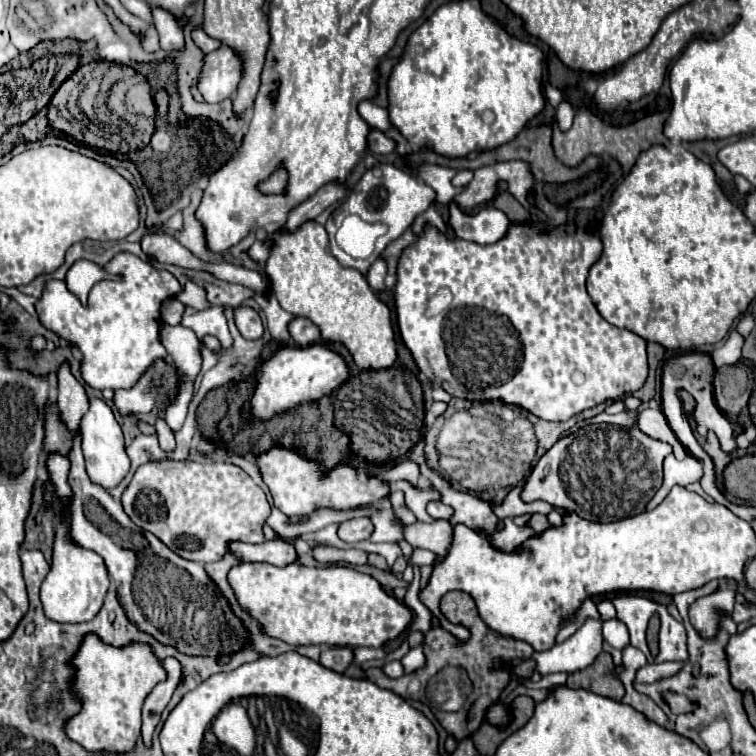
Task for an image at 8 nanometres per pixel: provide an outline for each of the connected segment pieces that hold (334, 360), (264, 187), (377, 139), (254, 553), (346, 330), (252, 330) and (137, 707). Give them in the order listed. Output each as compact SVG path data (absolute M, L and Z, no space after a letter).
M314 343L304 349L280 347L274 357L260 365L256 371L256 389L252 395L252 419L270 419L302 401L318 401L322 395L340 387L348 377L348 367L340 355L332 353L326 345Z
M278 169L268 181L264 181L260 185L260 191L262 193L282 193L284 187L286 187L286 171Z
M370 129L370 133L368 133L368 147L370 147L370 151L394 151L396 149L396 141L390 139L380 129Z
M272 539L258 545L252 543L230 543L230 553L240 561L262 561L270 565L286 565L296 561L296 551L292 545Z
M308 221L296 233L272 235L274 247L266 261L266 275L280 307L296 317L310 319L326 343L342 343L360 369L386 369L396 361L396 343L390 309L376 299L366 277L358 269L342 267L330 255L328 233Z
M238 307L234 311L234 321L244 339L260 339L264 333L260 315L250 307Z
M86 635L82 643L78 645L76 653L70 659L70 667L74 671L72 681L70 681L70 691L72 695L80 701L80 711L72 715L64 723L64 731L70 739L80 743L86 751L114 751L118 755L126 755L134 751L138 737L140 737L140 717L142 717L142 705L146 697L152 693L152 689L160 683L166 681L166 669L158 661L158 657L152 651L150 643L128 643L126 647L110 647L108 643L102 643L98 635Z

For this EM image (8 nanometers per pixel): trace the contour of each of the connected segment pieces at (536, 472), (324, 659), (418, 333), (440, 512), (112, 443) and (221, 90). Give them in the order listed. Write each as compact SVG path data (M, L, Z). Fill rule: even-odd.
M584 425L580 431L564 435L540 457L540 461L532 467L532 473L526 477L520 497L526 503L542 499L558 509L570 509L580 517L596 523L620 521L646 509L648 501L662 485L662 461L668 453L672 453L668 443L648 437L638 427L626 429L618 425Z
M328 647L320 653L320 663L338 673L344 673L352 661L354 653L348 647Z
M510 225L508 235L494 245L446 239L428 227L416 245L402 253L396 281L400 335L421 377L442 387L452 397L472 403L502 401L546 421L566 421L598 403L642 389L648 377L647 341L602 319L586 291L586 275L600 255L600 237L574 225ZM442 287L452 291L452 307L444 315L428 317L426 305Z
M430 501L426 509L428 509L428 515L434 519L450 519L452 517L452 507L448 507L440 501Z
M90 399L90 409L82 419L82 451L84 451L84 461L86 461L86 473L92 483L102 485L104 489L116 487L126 473L130 471L130 459L126 455L126 445L122 437L122 429L112 413L112 409L102 401L102 399Z
M220 45L206 55L202 77L198 79L198 91L210 103L232 97L244 75L244 63L240 55L228 45Z

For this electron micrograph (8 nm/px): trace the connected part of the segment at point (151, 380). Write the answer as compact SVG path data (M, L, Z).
M156 359L134 387L114 391L114 405L126 417L132 413L150 413L154 407L166 409L166 403L174 395L178 395L178 371L174 371L170 359Z

